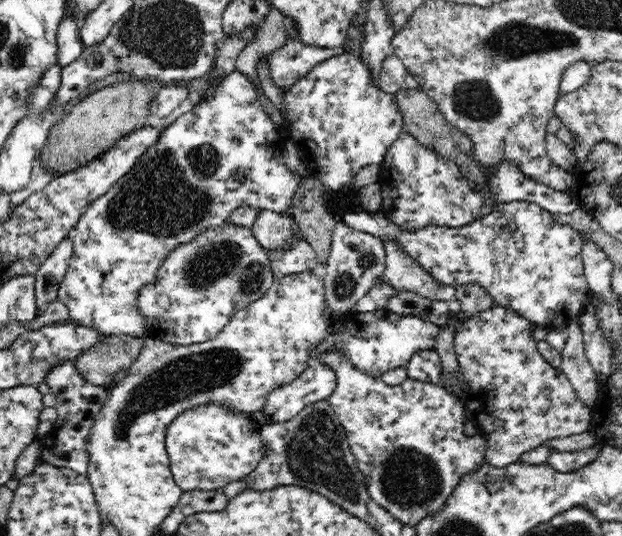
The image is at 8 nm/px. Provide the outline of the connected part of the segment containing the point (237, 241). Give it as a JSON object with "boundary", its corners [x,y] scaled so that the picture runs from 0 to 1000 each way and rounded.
{"boundary":[[[362,416],[350,425],[322,431],[307,450],[288,455],[270,472],[252,506],[249,524],[233,530],[222,547],[222,578],[235,595],[238,629],[278,644],[326,640],[346,632],[346,625],[359,618],[378,582],[416,558],[436,535],[439,522],[432,478],[404,425]]]}

